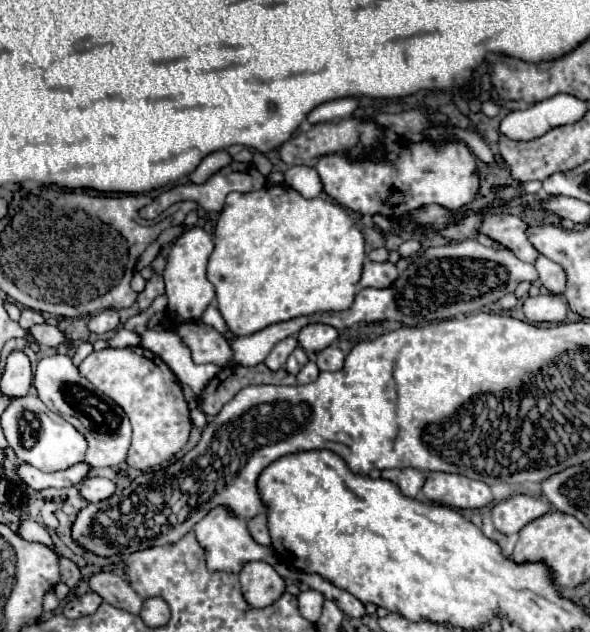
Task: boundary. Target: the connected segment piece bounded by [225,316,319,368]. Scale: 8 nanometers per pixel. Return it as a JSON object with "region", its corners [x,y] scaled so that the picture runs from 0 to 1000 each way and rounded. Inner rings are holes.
{"region":[[[510,500],[510,503],[486,506],[486,509],[459,513],[459,516],[446,519],[446,522],[439,522],[432,528],[422,528],[422,532],[392,535],[388,547],[395,551],[395,563],[381,576],[381,582],[442,576],[469,541],[476,541],[486,532],[500,532],[514,516],[520,516],[527,509],[537,509],[537,506],[541,503],[531,503],[531,500]]]}

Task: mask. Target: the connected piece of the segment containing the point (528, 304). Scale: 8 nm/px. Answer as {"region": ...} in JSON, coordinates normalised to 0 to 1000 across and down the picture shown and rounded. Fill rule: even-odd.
{"region":[[[924,465],[924,468],[897,468],[886,478],[886,494],[897,509],[958,509],[961,500],[961,475],[954,468]]]}

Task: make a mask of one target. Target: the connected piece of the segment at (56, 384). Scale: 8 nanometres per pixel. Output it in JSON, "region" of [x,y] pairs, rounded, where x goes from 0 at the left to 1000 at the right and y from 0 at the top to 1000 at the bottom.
{"region":[[[93,560],[69,566],[56,592],[56,608],[73,639],[86,652],[120,668],[151,699],[144,734],[158,741],[178,741],[178,737],[202,737],[205,731],[212,731],[222,699],[222,671],[215,655],[202,639],[195,639],[185,627],[168,620],[154,604],[147,604],[147,598],[134,592],[134,582],[124,576],[124,566],[117,560]]]}

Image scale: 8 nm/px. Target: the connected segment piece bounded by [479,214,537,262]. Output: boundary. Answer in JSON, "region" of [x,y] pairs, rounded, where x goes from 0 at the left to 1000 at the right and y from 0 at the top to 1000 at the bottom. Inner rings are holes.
{"region":[[[836,339],[825,342],[812,361],[812,370],[829,373],[832,380],[853,386],[859,396],[866,396],[880,411],[907,415],[910,396],[897,386],[890,373],[893,354],[869,339]]]}

